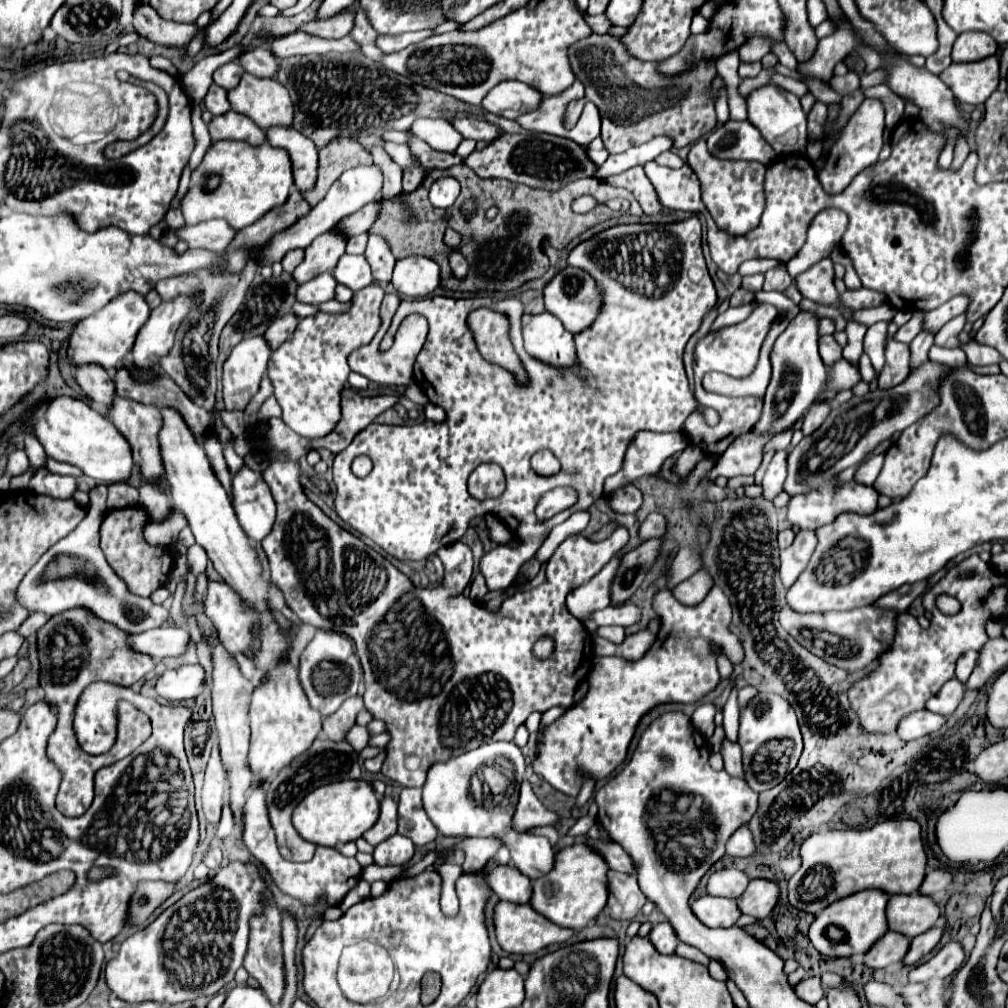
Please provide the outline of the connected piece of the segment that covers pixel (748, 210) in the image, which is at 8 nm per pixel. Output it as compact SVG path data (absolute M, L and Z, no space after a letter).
M706 139L696 141L688 153L688 165L702 185L702 201L716 225L730 235L744 235L760 222L765 207L763 182L767 167L756 161L720 161L708 153Z

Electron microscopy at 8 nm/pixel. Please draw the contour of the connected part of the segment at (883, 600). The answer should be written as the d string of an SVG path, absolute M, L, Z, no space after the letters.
M920 581L920 583L912 583L912 585L902 585L900 589L892 591L892 593L886 593L884 597L880 597L880 601L872 603L874 607L882 607L882 609L892 609L892 611L906 611L910 607L910 603L922 595L922 591L926 589L926 581Z

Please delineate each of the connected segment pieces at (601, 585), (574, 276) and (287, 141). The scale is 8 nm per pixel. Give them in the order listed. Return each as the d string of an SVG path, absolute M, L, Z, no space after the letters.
M620 557L610 559L606 563L606 567L603 567L590 581L572 589L572 593L568 593L568 597L566 597L568 611L574 617L578 617L580 621L584 621L588 631L592 631L592 627L596 627L596 623L592 623L590 619L591 614L610 605L611 584L618 565L620 565Z
M566 267L546 285L544 301L546 301L546 311L558 317L570 333L580 333L580 329L588 329L588 325L596 321L596 313L600 313L602 293L600 285L596 285L596 279L584 273L584 269Z
M272 127L266 131L268 143L274 147L282 147L288 151L292 159L294 183L296 187L306 193L314 189L318 179L318 151L308 137L298 133L292 127Z

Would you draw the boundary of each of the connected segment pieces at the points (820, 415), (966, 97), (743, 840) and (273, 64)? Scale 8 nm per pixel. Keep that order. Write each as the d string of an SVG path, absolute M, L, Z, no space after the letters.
M816 399L814 405L810 407L810 411L806 413L804 423L802 423L804 435L810 435L812 431L816 431L824 423L824 419L828 417L828 413L830 413L830 403L822 401L822 399Z
M992 55L972 63L952 63L938 77L952 89L958 101L980 105L998 87L1000 61L996 55Z
M740 827L726 845L726 855L732 857L748 857L754 853L754 839L752 833L748 831L748 827Z
M268 47L248 49L238 61L248 73L256 77L276 77L276 69L280 69L278 57Z

